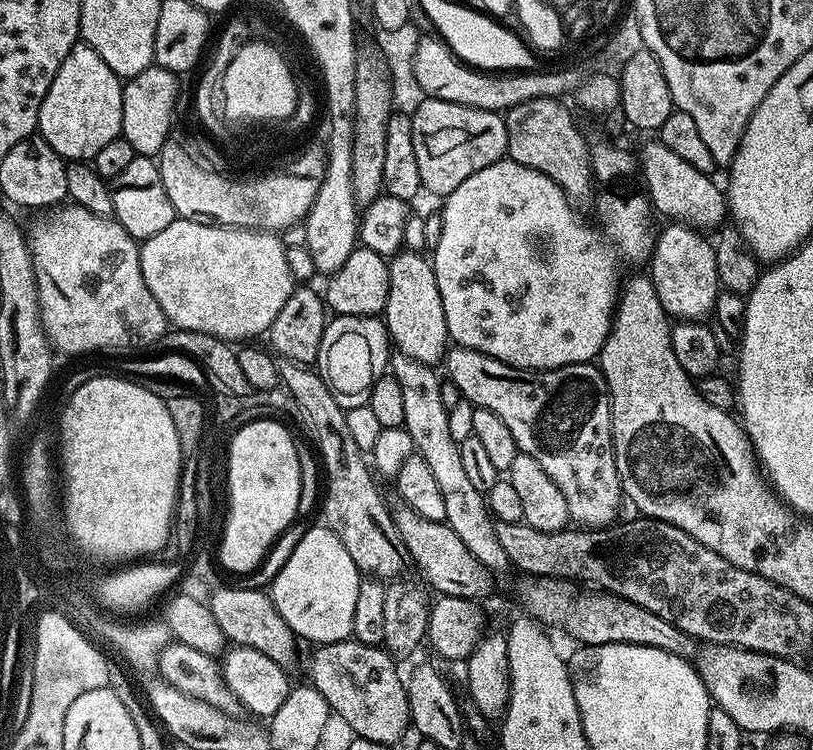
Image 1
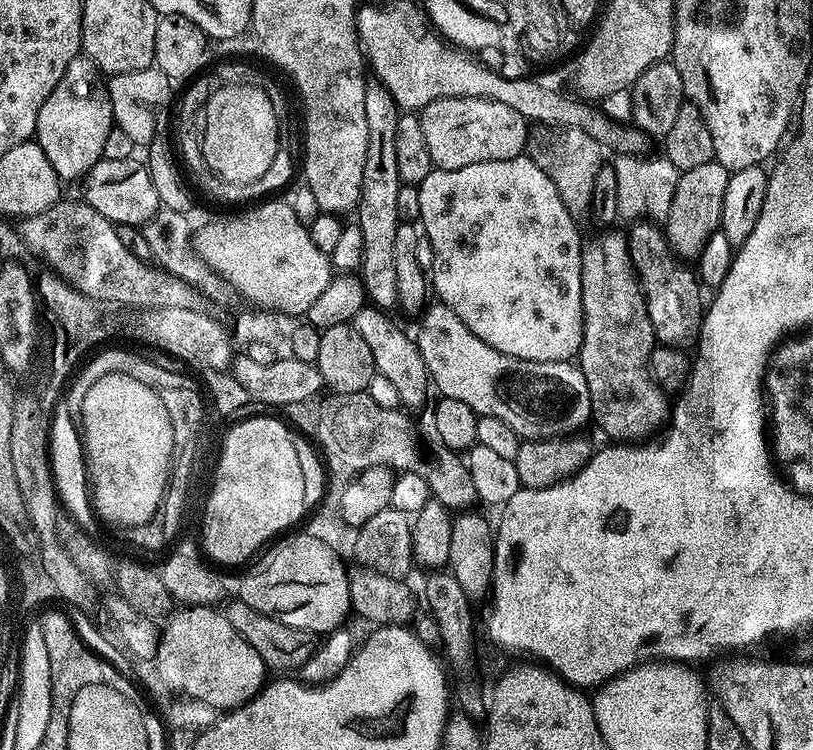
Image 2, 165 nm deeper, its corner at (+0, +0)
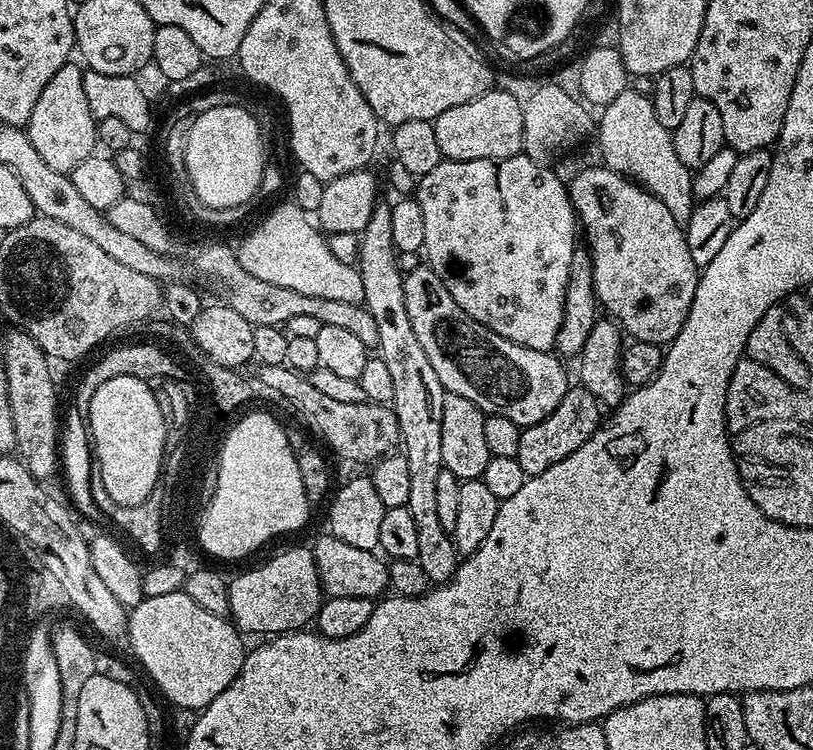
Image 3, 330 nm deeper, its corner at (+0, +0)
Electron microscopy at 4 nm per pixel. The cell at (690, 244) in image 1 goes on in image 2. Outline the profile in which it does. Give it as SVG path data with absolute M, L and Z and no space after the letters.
M713 158L694 170L680 173L680 181L674 190L674 202L670 202L670 214L666 221L668 247L677 257L695 261L708 239L720 227L722 198L726 198L726 182L730 173Z

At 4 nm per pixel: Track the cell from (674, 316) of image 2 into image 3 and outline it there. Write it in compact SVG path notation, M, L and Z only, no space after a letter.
M603 166L597 168L584 168L576 177L573 178L572 184L567 185L568 197L572 199L572 208L576 211L579 223L582 225L582 232L588 235L586 247L592 254L592 273L594 274L594 290L596 291L596 303L601 309L604 308L609 317L625 333L629 332L632 340L641 340L642 342L650 342L651 344L659 344L667 346L671 344L673 338L682 330L682 326L686 322L686 318L690 314L690 306L694 302L694 290L700 281L700 272L696 267L694 258L690 258L690 246L686 246L686 238L684 237L684 228L674 222L674 214L670 214L670 210L666 210L666 206L662 206L662 202L656 196L653 196L648 189L637 186L628 177L620 175L620 173L610 170Z

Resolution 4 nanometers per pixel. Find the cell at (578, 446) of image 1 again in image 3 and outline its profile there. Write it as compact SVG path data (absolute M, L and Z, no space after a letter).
M421 266L405 275L404 297L410 326L414 326L414 335L422 350L426 350L426 358L430 358L430 366L434 366L434 374L438 374L445 392L462 394L485 414L502 414L502 418L510 418L521 429L542 422L568 393L568 372L559 355L518 346L474 322L450 298L450 290L446 290L442 278L432 268Z

